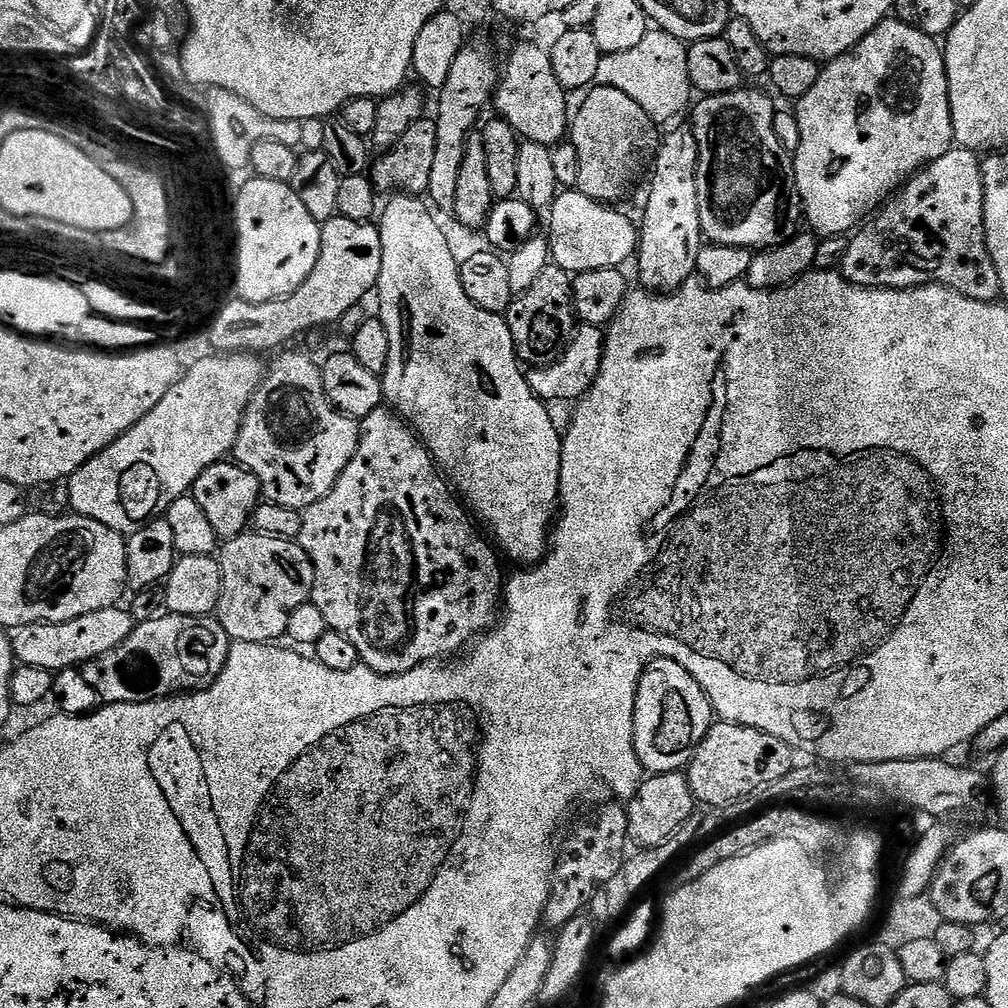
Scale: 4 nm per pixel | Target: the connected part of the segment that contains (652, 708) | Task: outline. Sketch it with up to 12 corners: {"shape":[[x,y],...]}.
{"shape":[[678,662],[644,668],[632,741],[645,773],[687,769],[714,723]]}

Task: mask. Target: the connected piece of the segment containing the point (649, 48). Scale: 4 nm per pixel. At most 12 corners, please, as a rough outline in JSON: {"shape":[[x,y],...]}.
{"shape":[[650,30],[601,55],[596,84],[628,94],[656,122],[694,92],[685,41]]}

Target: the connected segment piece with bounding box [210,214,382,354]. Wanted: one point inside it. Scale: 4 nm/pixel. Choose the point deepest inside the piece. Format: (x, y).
(348, 269)

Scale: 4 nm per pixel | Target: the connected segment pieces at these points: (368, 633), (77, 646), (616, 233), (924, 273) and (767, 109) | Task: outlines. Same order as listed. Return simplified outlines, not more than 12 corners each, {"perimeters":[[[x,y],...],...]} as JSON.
{"perimeters":[[[388,406],[303,509],[363,667],[463,653],[506,576]],[[129,609],[61,624],[23,624],[11,637],[21,665],[79,669],[130,638]],[[561,191],[547,213],[551,263],[623,269],[638,228],[618,208]],[[952,147],[848,242],[863,288],[1000,296],[984,170]],[[708,94],[690,127],[704,240],[765,250],[802,224],[777,105]]]}

